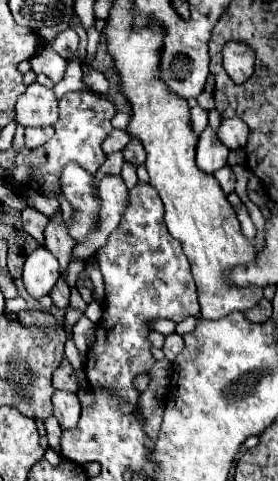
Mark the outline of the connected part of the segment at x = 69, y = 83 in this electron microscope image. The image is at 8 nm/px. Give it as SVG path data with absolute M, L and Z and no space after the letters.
M71 61L67 65L63 79L53 87L53 91L58 100L68 92L91 91L83 82L82 75L82 62Z

